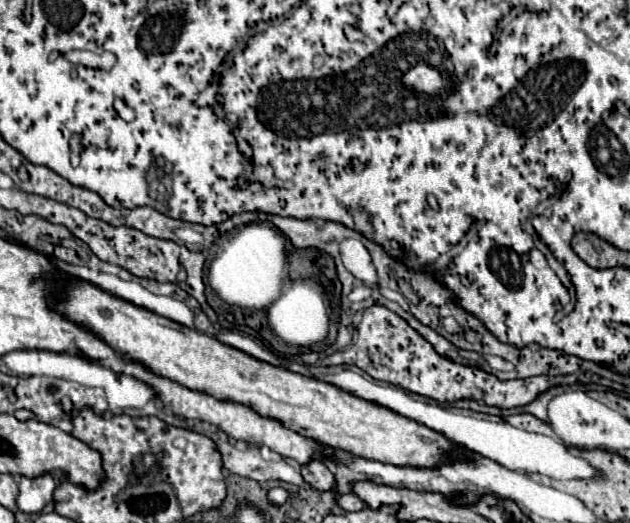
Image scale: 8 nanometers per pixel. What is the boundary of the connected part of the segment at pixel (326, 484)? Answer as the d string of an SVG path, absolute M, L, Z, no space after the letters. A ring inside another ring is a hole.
M311 461L307 465L301 467L301 475L303 479L317 491L331 491L335 489L335 477L333 473L327 469L327 465L323 461Z

